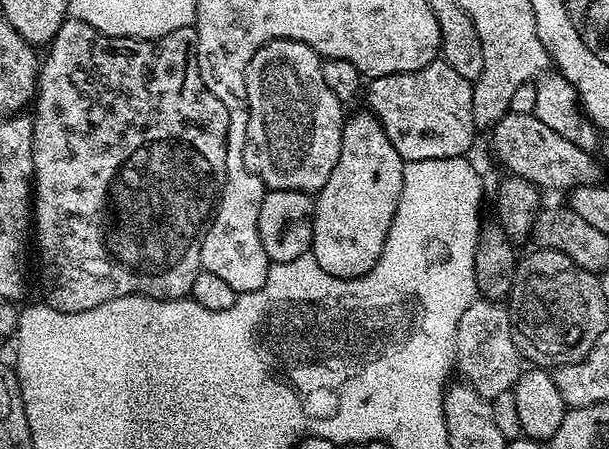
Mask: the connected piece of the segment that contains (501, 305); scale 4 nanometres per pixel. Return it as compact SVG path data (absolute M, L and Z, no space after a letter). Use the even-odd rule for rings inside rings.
M477 300L462 312L456 333L454 366L471 389L489 400L498 396L498 392L506 392L515 386L522 373L522 359L520 349L512 339L512 321L504 302Z

